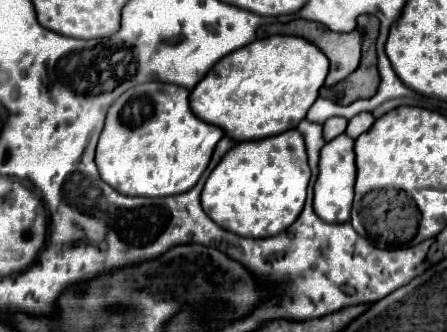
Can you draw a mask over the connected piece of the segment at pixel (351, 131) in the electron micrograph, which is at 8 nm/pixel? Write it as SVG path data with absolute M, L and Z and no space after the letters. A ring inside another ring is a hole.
M371 112L355 114L355 116L349 120L345 134L347 134L347 136L351 136L351 138L357 138L359 134L367 132L367 130L371 128L371 124L373 124L373 122L375 122L375 118L373 118L373 114L371 114Z

